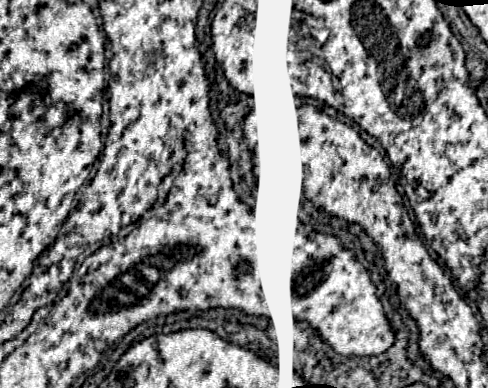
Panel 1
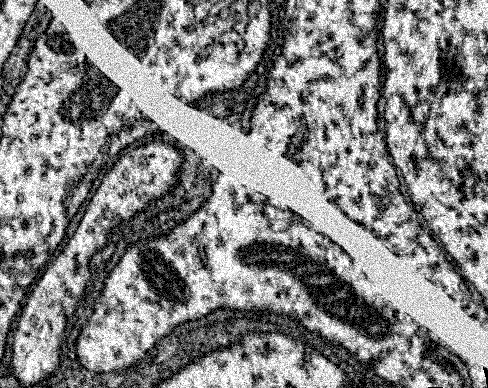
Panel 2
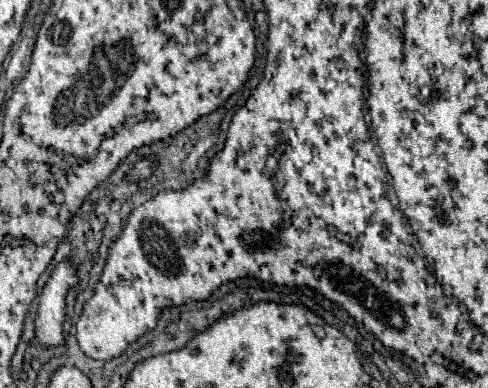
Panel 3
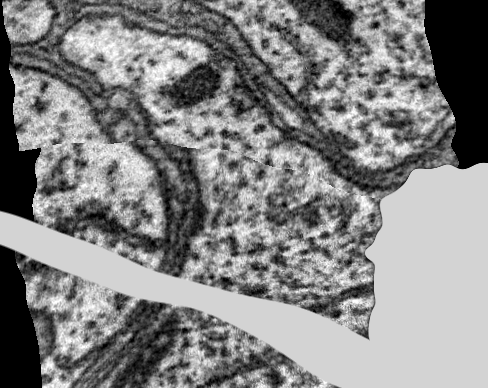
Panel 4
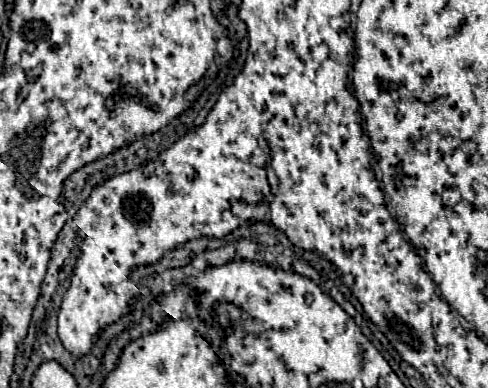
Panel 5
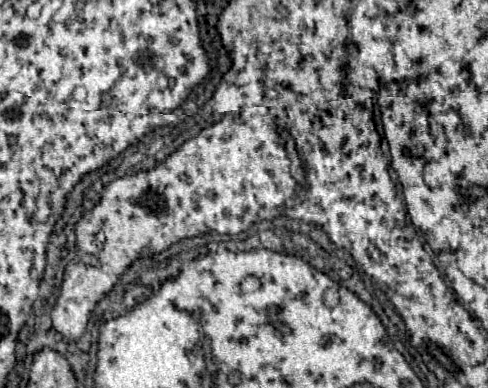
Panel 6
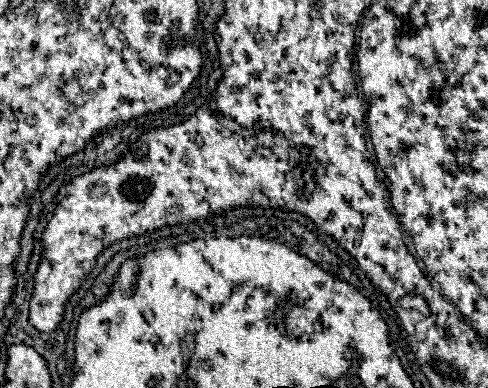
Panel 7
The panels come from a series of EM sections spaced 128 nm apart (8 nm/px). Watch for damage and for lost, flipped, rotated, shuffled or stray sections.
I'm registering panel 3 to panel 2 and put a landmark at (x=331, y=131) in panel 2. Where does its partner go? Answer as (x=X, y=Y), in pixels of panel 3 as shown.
(x=318, y=147)

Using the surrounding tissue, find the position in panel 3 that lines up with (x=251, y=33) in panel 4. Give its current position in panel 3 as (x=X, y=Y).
(x=101, y=170)

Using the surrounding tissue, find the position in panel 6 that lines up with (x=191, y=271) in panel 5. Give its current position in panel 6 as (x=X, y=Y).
(x=212, y=279)

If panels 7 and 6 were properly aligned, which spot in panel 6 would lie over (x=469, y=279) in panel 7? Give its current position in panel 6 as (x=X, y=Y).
(x=483, y=279)

